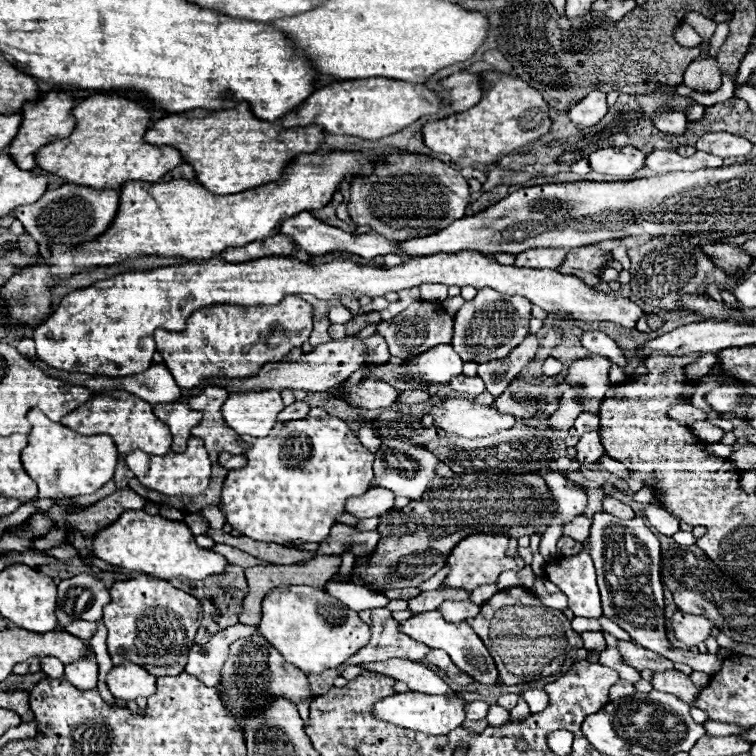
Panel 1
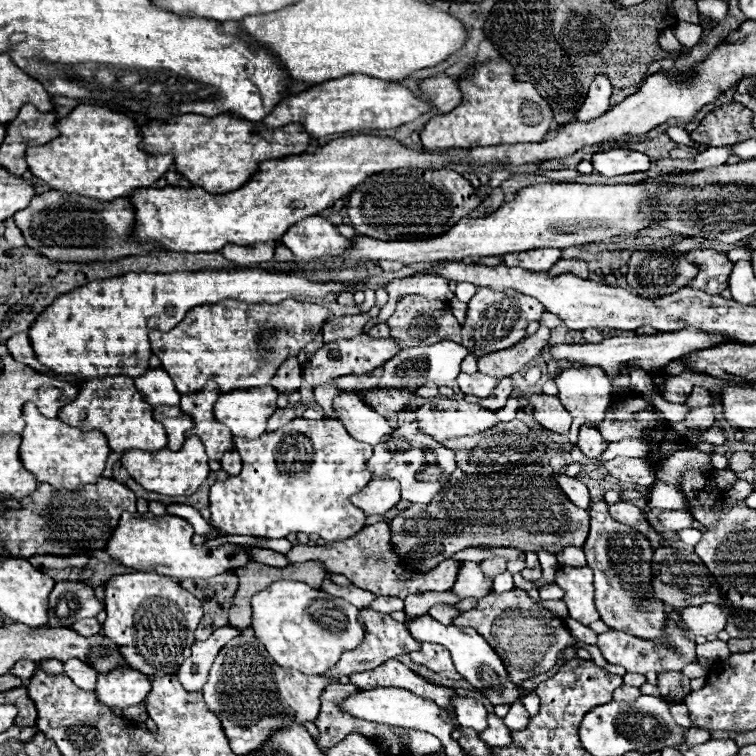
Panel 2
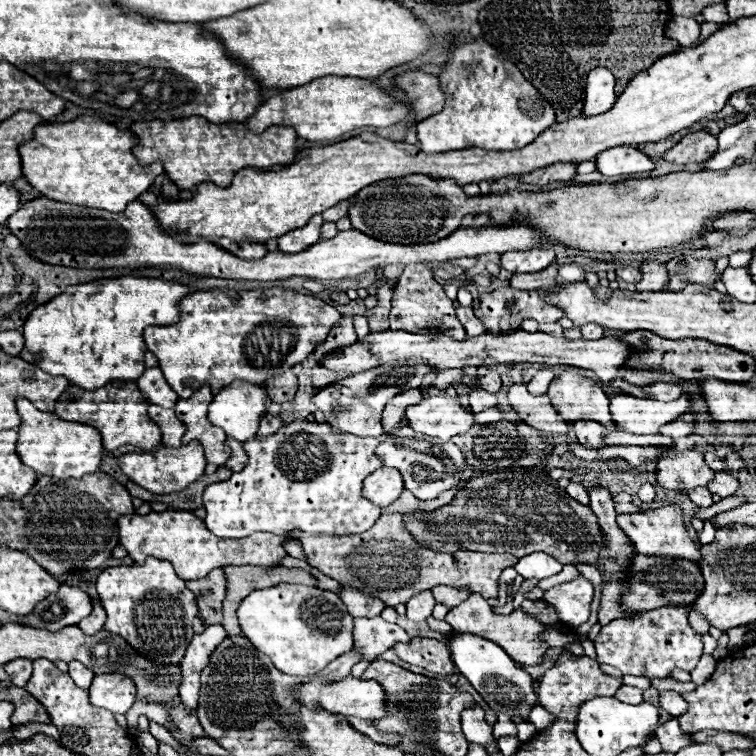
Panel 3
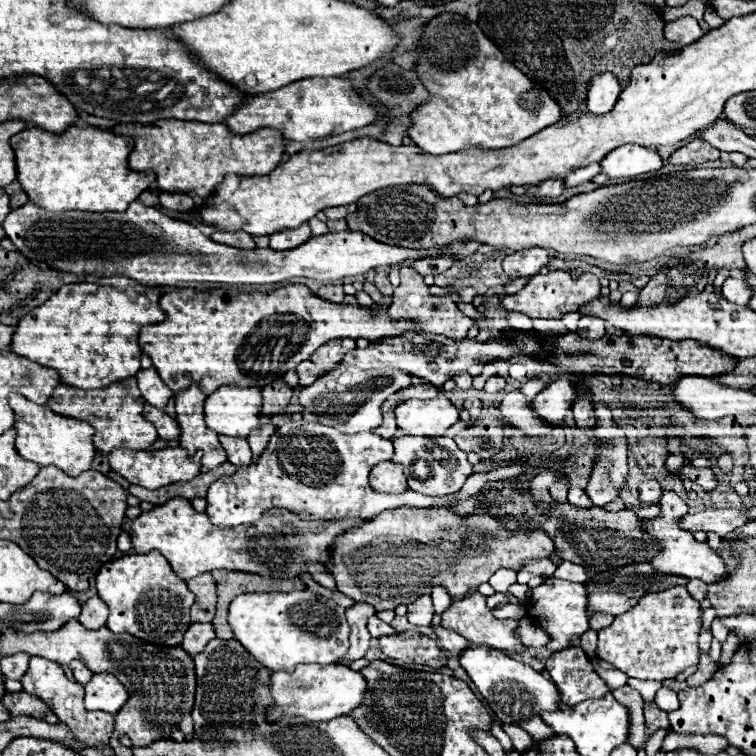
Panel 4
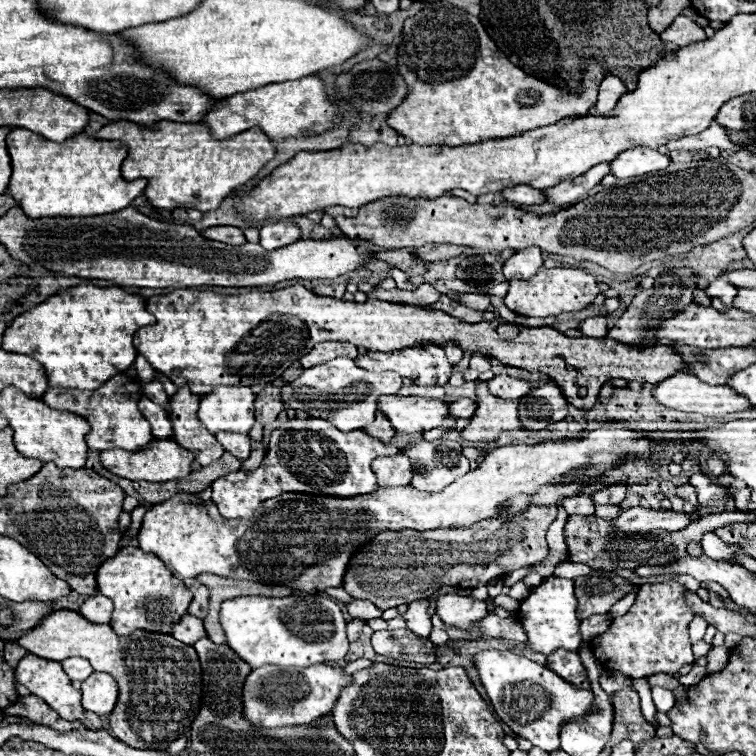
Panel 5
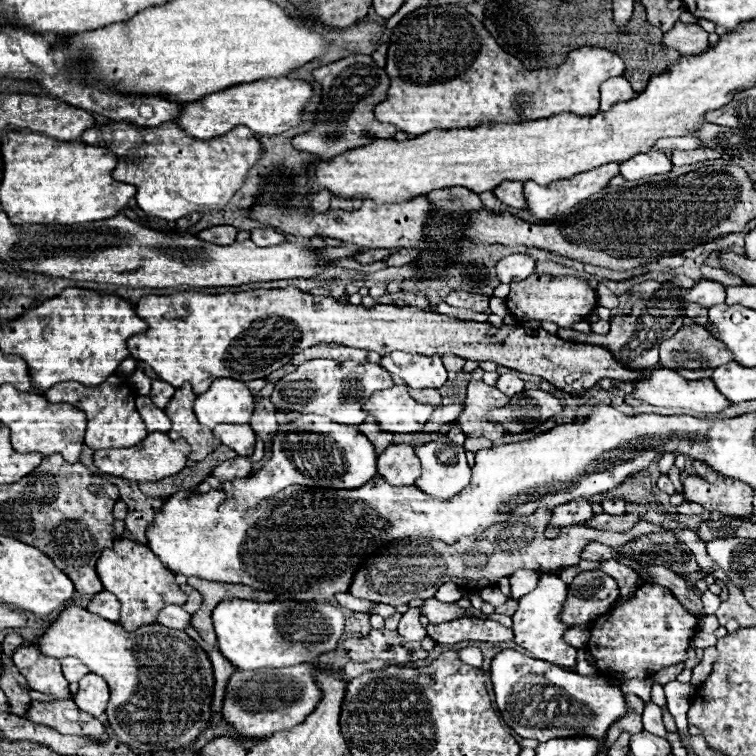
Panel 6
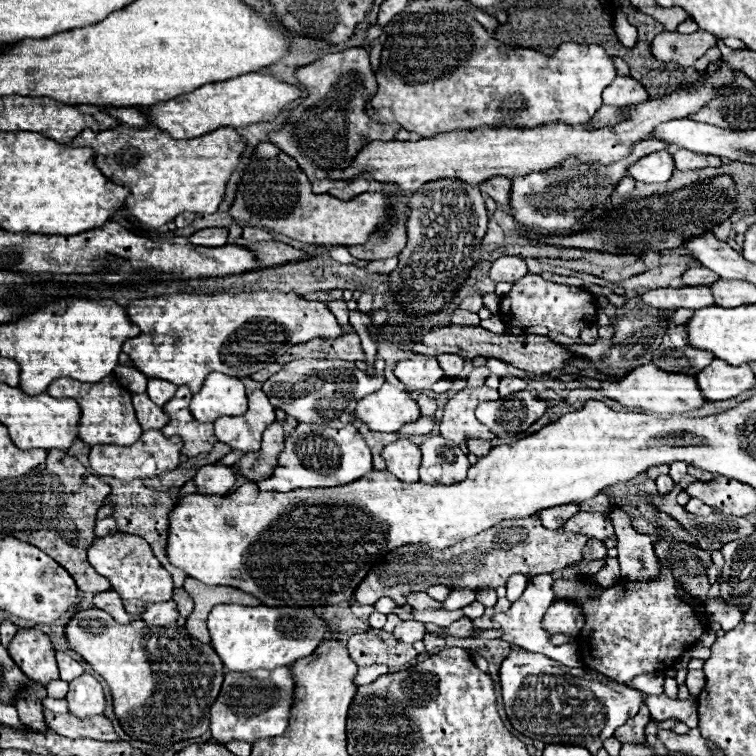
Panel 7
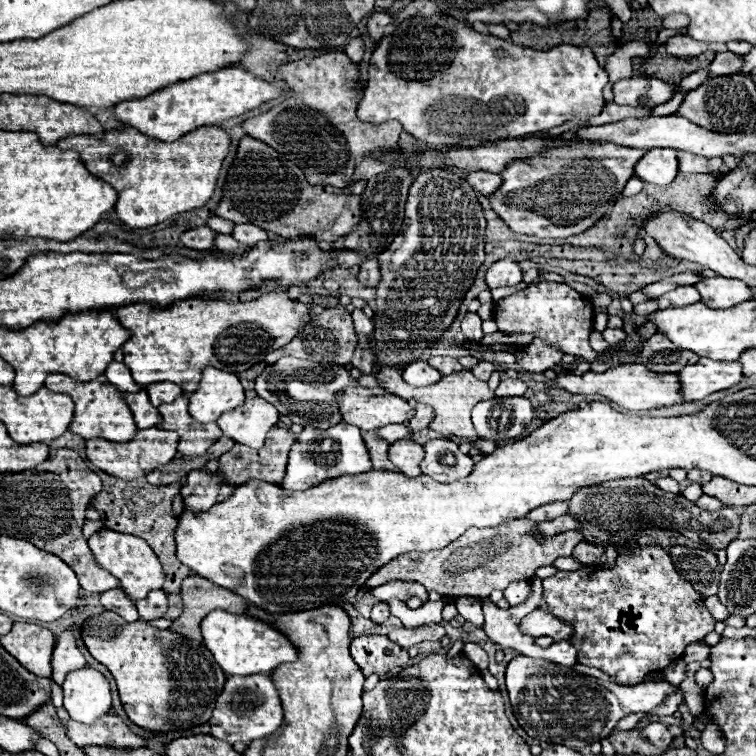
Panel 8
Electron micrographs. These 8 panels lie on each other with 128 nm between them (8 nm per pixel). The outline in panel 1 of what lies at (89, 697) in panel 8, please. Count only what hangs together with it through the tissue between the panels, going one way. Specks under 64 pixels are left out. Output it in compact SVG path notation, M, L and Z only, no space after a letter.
M122 662L120 666L114 666L108 672L106 686L114 698L128 702L152 696L156 692L156 678L148 674L142 666L136 666L132 662Z

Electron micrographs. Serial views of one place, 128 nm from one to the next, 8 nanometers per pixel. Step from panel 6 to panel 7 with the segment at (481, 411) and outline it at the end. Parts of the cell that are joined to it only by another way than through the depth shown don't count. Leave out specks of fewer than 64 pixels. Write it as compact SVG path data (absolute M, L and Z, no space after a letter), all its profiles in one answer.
M466 386L464 390L460 390L454 398L446 402L444 416L440 420L440 434L444 438L454 440L456 444L462 444L470 438L494 439L495 435L476 420L474 410L480 402L496 400L496 398L500 398L496 388L488 388L488 386L468 388Z

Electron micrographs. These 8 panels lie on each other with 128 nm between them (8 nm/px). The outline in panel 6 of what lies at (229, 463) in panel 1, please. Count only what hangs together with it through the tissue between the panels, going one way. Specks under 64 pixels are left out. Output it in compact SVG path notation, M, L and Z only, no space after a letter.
M220 424L214 428L214 436L228 448L232 448L238 456L250 456L254 452L256 434L250 424L244 426L228 426Z

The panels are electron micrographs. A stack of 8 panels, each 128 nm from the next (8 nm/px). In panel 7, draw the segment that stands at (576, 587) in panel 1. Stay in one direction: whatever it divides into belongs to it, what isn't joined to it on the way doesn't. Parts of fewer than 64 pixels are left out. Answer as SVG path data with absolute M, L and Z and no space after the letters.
M538 574L536 578L532 578L524 590L524 594L520 596L520 600L516 600L508 612L498 612L492 616L492 622L496 624L496 628L502 632L500 640L504 642L510 642L510 644L516 644L520 648L524 648L526 652L534 652L534 654L544 654L552 660L558 660L562 662L564 666L570 666L570 668L578 668L582 666L580 662L580 652L578 652L578 646L574 642L568 642L568 644L562 644L562 646L554 646L550 642L550 634L546 630L542 630L540 626L540 620L544 616L544 612L548 610L548 606L554 602L554 594L552 594L552 582L554 578L550 574Z

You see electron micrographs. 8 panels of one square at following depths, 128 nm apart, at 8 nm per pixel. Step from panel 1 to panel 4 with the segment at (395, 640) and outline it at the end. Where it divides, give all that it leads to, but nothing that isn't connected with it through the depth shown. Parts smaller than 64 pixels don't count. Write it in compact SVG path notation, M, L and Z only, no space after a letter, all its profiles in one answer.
M372 616L372 618L368 620L368 630L370 630L370 634L372 634L374 638L388 636L388 634L396 634L396 630L394 630L390 624L382 622L382 620L380 620L380 618L376 618L376 616Z

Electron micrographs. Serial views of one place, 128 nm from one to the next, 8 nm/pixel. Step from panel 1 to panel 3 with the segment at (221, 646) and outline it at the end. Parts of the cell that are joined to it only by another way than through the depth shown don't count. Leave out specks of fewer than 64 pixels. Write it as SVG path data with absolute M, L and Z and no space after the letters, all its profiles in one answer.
M220 624L208 626L204 632L194 634L190 640L186 654L182 658L182 684L180 684L180 698L188 712L198 706L198 686L200 686L200 672L208 664L212 650L226 638L226 630Z

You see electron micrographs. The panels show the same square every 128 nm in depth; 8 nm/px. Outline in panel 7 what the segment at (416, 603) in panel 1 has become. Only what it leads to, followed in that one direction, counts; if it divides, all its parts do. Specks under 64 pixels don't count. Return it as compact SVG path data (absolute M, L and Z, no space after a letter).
M404 620L402 624L398 624L394 628L394 634L396 638L400 638L400 642L408 642L408 644L414 644L418 640L422 640L428 630L426 630L426 624L422 622L416 622L416 620Z

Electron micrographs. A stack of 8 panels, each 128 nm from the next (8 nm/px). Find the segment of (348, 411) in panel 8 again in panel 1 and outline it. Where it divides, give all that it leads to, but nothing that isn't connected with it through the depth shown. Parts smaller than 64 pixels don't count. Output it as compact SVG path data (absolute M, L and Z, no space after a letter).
M448 398L444 402L438 402L438 404L432 406L430 416L434 418L436 428L442 428L442 430L452 432L452 434L462 436L462 438L490 436L490 434L496 434L500 430L512 428L514 422L516 422L516 418L512 414L502 414L492 406L482 406L482 404L476 404L476 402L466 400L466 398Z

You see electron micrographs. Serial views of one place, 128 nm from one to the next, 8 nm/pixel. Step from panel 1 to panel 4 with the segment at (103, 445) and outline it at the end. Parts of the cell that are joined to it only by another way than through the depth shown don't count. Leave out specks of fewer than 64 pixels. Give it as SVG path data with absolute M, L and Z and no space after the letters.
M12 392L8 396L8 404L14 410L14 428L18 432L16 436L16 450L22 458L36 462L40 466L58 466L62 472L66 472L68 476L78 476L84 470L90 470L92 458L94 458L94 444L92 444L92 436L94 436L94 428L90 424L86 424L84 420L72 420L68 416L60 416L54 414L48 406L40 406L34 404L30 400L26 400L24 396Z

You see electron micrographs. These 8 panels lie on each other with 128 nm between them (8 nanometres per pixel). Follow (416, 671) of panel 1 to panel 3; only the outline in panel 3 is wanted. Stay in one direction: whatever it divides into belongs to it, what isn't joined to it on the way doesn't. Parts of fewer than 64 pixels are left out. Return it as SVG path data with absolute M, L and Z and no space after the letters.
M480 706L468 708L462 716L462 730L468 742L480 744L488 750L488 754L498 754L498 742L492 738L492 726L484 720L484 710Z

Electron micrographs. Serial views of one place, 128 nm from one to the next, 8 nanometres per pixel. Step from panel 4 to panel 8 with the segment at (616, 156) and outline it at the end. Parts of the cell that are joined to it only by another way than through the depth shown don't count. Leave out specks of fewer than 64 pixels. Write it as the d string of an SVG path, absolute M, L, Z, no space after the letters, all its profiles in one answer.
M648 150L636 164L634 174L650 184L668 186L678 174L676 150Z

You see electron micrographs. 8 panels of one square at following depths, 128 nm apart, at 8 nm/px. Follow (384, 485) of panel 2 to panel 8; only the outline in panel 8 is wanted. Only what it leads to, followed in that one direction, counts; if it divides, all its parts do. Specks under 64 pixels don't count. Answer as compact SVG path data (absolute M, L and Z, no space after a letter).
M398 440L390 444L388 450L390 460L398 466L398 470L410 478L420 476L420 462L424 458L424 448L414 440Z

